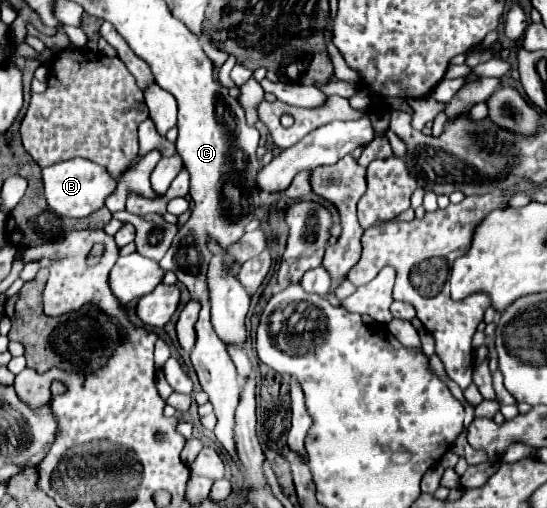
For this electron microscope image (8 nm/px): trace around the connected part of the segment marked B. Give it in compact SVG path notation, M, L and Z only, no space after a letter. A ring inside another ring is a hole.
M72 158L42 168L42 180L44 180L44 196L48 210L52 210L58 216L70 216L70 218L84 218L100 210L104 206L104 200L116 188L116 180L110 178L110 174L102 166L92 164L90 160L84 158Z

